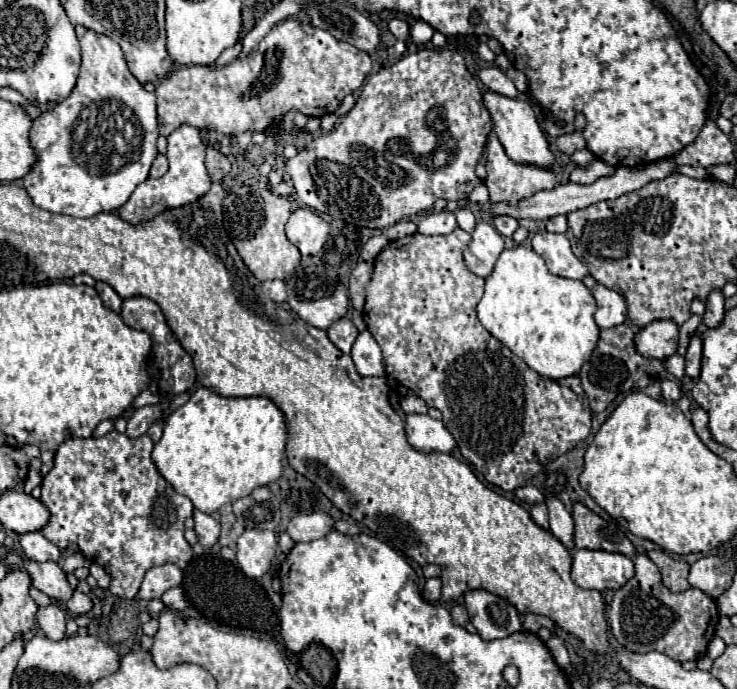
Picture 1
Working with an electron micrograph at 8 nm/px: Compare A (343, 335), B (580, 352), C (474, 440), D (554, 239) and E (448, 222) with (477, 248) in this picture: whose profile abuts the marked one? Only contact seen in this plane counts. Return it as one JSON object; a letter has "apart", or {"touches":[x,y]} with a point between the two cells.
{"A":"apart","B":{"touches":[494,263]},"C":{"touches":[466,264]},"D":"apart","E":"apart"}

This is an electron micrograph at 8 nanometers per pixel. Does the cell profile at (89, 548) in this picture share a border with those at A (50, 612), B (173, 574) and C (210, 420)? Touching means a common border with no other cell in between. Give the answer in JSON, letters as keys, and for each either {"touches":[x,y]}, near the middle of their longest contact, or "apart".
{"A":"apart","B":{"touches":[156,566]},"C":{"touches":[168,481]}}

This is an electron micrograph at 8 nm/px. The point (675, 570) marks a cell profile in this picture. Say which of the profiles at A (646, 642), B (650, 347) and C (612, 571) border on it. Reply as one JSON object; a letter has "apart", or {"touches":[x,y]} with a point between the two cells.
{"A":{"touches":[661,576]},"B":"apart","C":"apart"}

